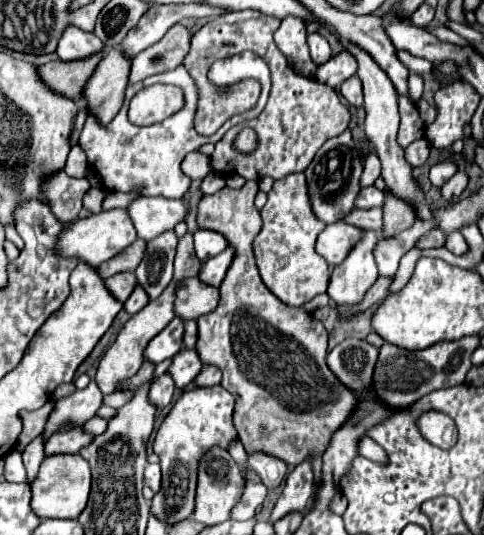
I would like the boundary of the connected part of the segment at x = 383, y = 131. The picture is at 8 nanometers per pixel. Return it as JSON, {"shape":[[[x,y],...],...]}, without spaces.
{"shape":[[[339,38],[339,42],[341,42],[343,50],[347,50],[349,54],[355,56],[355,60],[359,64],[357,76],[363,84],[365,112],[367,112],[367,116],[365,116],[365,136],[375,146],[377,156],[381,160],[381,166],[383,166],[381,178],[385,180],[385,184],[387,184],[387,188],[393,196],[403,198],[403,200],[407,200],[407,204],[413,206],[417,220],[431,220],[431,210],[425,202],[425,192],[417,184],[417,180],[413,178],[413,168],[405,160],[403,148],[395,140],[397,130],[399,130],[399,110],[397,110],[397,90],[393,88],[393,82],[389,80],[389,76],[385,76],[385,72],[381,72],[379,64],[375,60],[371,60],[371,56],[367,52],[361,52],[361,48],[357,48],[357,44],[353,44],[349,40],[341,40],[341,38]]]}

